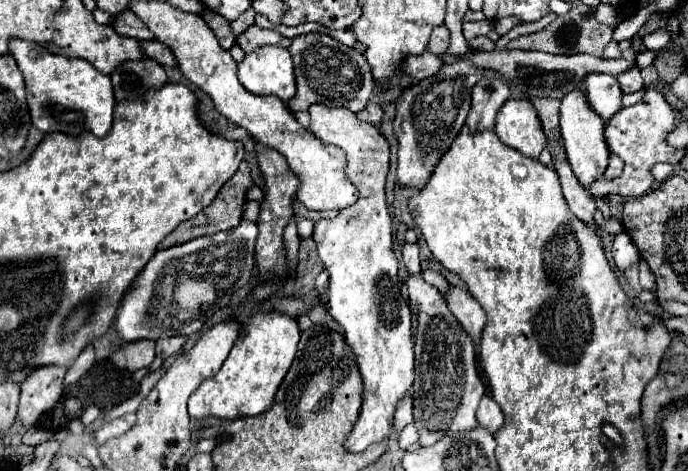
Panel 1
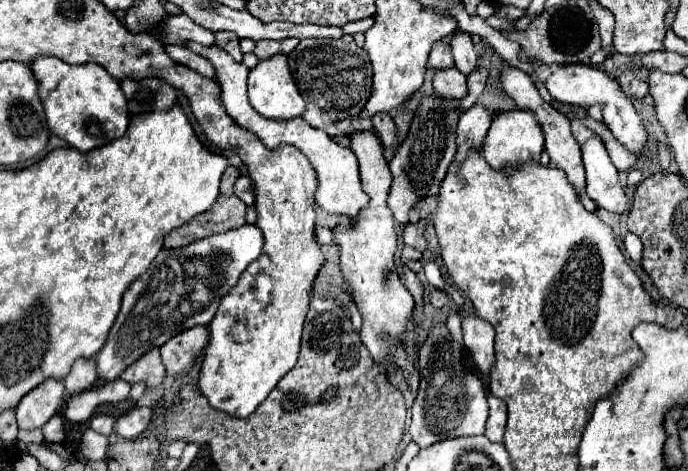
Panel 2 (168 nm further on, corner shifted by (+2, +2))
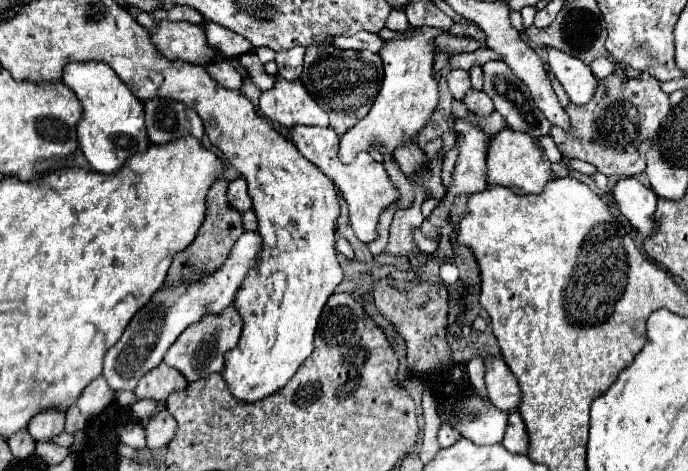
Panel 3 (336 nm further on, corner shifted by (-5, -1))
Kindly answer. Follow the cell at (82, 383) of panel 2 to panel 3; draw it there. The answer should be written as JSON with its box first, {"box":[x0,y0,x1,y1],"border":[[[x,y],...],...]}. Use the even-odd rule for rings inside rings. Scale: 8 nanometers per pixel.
{"box":[77,376,113,418],"border":[[[97,376],[77,398],[77,408],[81,410],[81,414],[85,418],[93,418],[97,416],[105,406],[109,406],[113,402],[113,390],[109,388],[109,384],[105,382],[103,376]]]}

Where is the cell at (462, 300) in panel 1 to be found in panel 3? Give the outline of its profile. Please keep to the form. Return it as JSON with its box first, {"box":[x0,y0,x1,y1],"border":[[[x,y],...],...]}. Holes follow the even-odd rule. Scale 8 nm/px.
{"box":[483,356,519,412],"border":[[[501,356],[483,358],[485,360],[485,386],[489,400],[503,412],[517,410],[519,404],[519,384]]]}

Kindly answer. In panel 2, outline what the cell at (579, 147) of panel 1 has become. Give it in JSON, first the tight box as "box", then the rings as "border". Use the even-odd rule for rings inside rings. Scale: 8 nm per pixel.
{"box":[582,139,632,215],"border":[[[588,139],[582,145],[582,159],[586,169],[586,191],[596,205],[618,215],[628,215],[632,203],[626,195],[626,189],[620,185],[618,169],[610,161],[602,141]]]}

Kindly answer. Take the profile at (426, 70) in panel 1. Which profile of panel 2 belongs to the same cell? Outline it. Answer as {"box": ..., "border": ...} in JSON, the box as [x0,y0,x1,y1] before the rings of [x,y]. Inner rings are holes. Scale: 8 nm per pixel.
{"box":[434,69,468,99],"border":[[[442,69],[442,71],[434,71],[434,91],[440,97],[448,97],[448,99],[462,99],[468,95],[468,85],[466,85],[466,77],[456,69]]]}

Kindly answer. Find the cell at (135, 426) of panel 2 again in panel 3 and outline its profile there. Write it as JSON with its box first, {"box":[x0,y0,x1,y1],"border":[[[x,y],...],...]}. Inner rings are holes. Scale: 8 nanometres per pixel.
{"box":[145,410,175,450],"border":[[[167,410],[157,412],[155,416],[151,416],[145,424],[145,436],[147,436],[147,448],[149,450],[157,450],[169,444],[171,436],[175,432],[175,420],[171,418],[171,414]]]}

